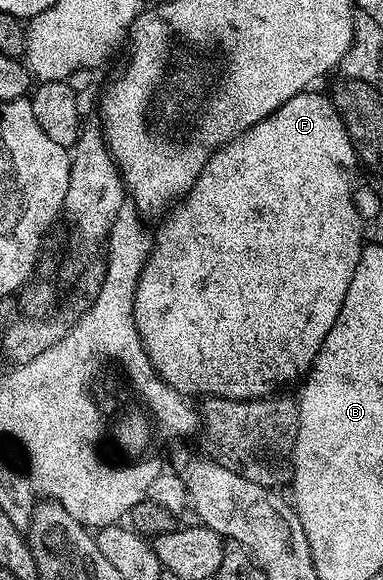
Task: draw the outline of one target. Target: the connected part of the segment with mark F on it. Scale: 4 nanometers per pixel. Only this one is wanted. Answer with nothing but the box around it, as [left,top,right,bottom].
[135,91,365,400]

